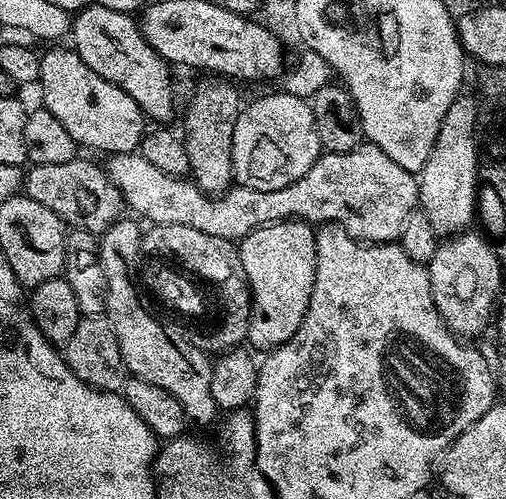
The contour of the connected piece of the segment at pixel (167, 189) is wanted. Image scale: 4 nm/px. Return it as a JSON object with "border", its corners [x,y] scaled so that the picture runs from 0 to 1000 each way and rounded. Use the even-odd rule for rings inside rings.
{"border":[[[717,285],[702,293],[692,305],[644,305],[634,313],[575,373],[559,373],[559,381],[496,381],[474,373],[455,375],[451,385],[415,389],[405,385],[379,359],[356,353],[332,353],[322,341],[306,341],[291,317],[279,313],[277,303],[227,305],[206,323],[204,335],[215,361],[229,373],[239,391],[245,415],[255,417],[281,443],[296,441],[296,451],[344,449],[346,453],[385,453],[385,461],[401,461],[401,469],[425,469],[433,477],[449,477],[474,485],[482,473],[496,469],[506,457],[522,449],[543,449],[551,441],[601,441],[607,449],[632,453],[638,449],[668,449],[686,461],[704,481],[733,489],[767,489],[791,475],[796,453],[804,445],[804,429],[812,429],[826,415],[824,353],[796,341],[789,325],[773,325],[749,293]]]}

